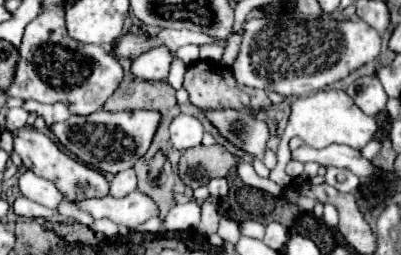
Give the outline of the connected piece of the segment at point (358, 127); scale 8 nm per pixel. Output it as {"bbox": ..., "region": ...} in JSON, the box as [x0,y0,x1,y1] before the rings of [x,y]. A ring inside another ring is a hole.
{"bbox":[269,90,378,186],"region":[[[320,90],[316,94],[310,96],[302,96],[298,100],[294,100],[290,104],[290,116],[288,116],[288,126],[284,130],[280,148],[277,149],[278,168],[270,172],[269,178],[277,184],[289,186],[290,180],[285,182],[286,175],[282,170],[290,161],[288,140],[292,136],[300,136],[304,140],[304,144],[312,146],[312,148],[326,148],[330,144],[346,144],[350,148],[360,150],[364,144],[368,144],[374,134],[376,134],[378,126],[376,126],[376,118],[374,116],[366,116],[354,102],[352,98],[344,92],[344,90]]]}

